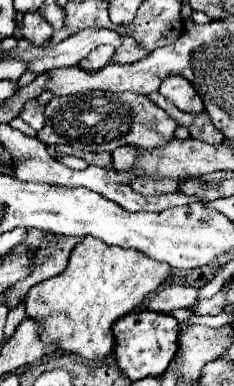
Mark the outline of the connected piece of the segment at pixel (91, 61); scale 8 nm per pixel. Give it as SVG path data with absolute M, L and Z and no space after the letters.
M98 46L96 50L92 50L92 52L88 54L88 58L80 60L78 66L80 66L82 70L96 72L96 70L102 70L104 66L108 66L110 60L112 60L112 56L114 56L114 46Z

